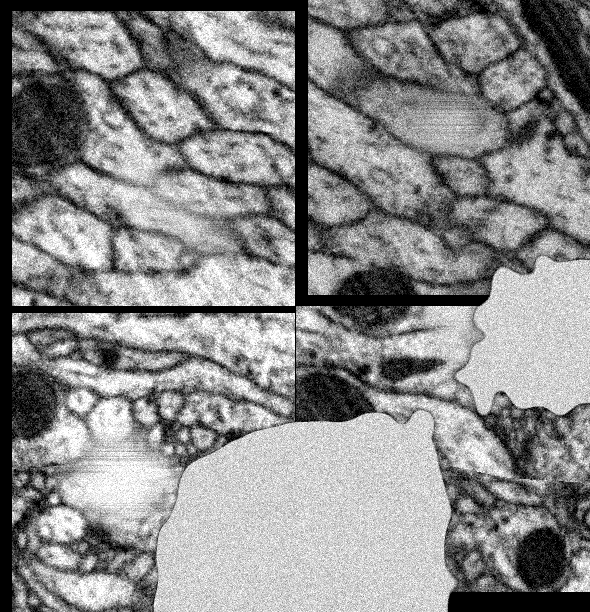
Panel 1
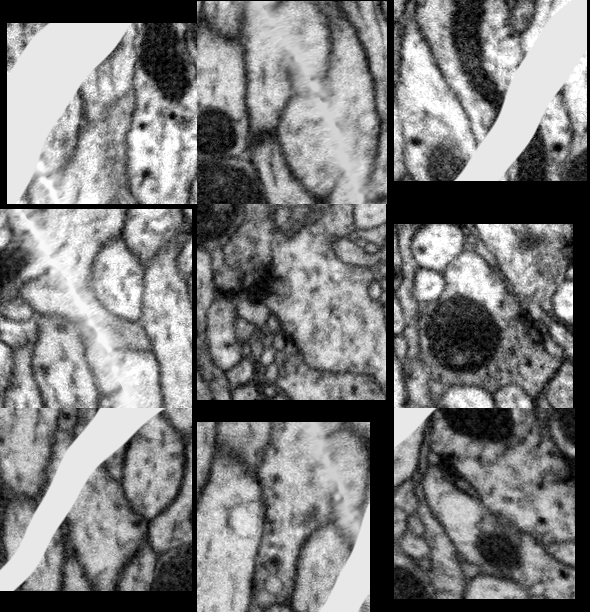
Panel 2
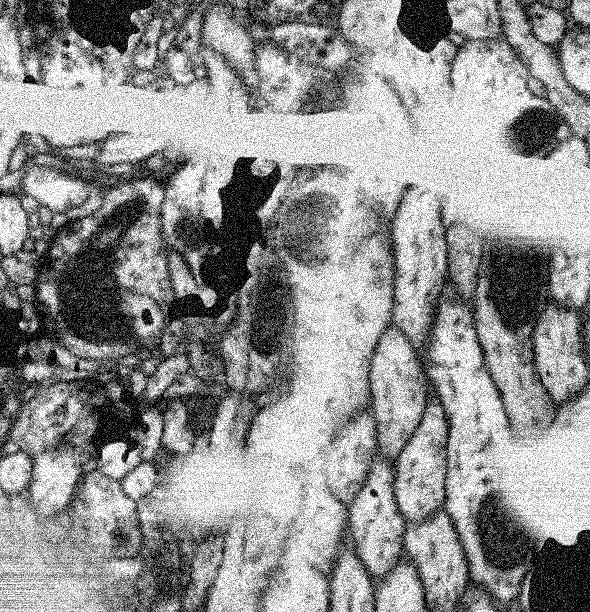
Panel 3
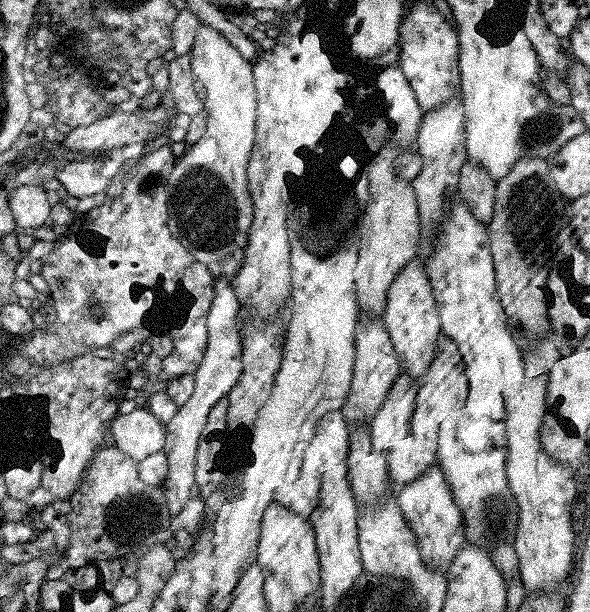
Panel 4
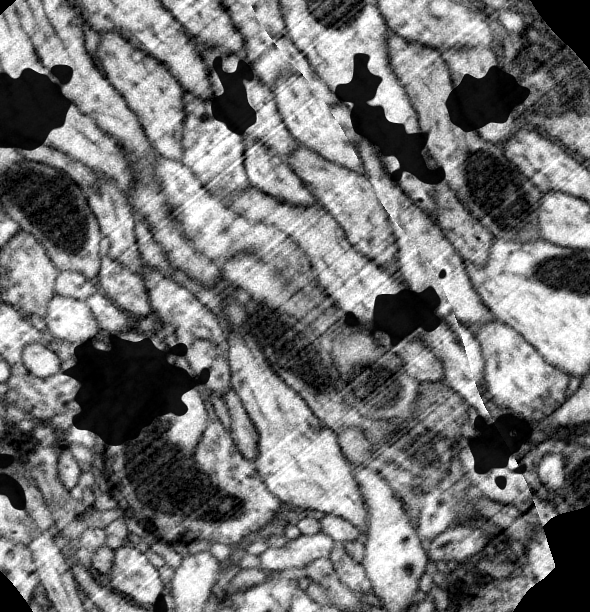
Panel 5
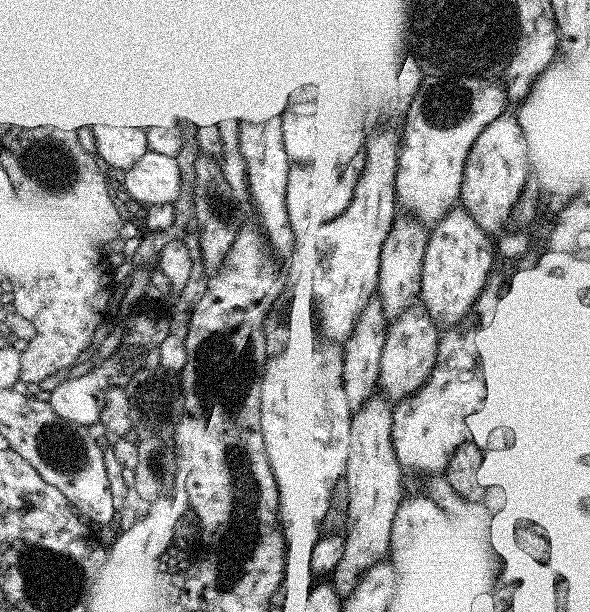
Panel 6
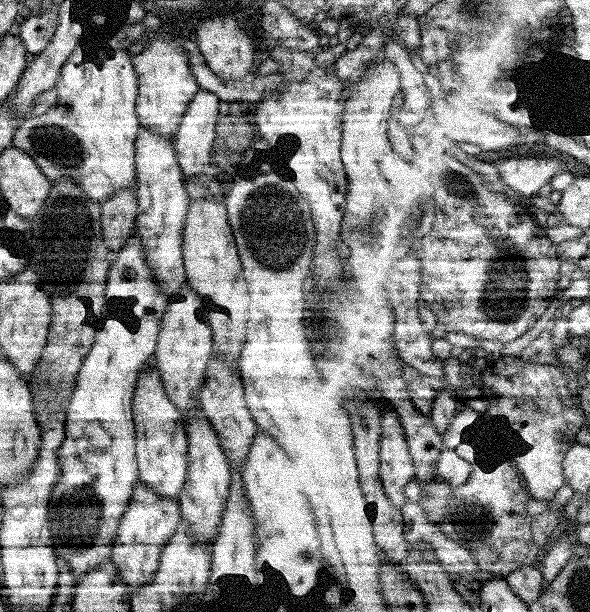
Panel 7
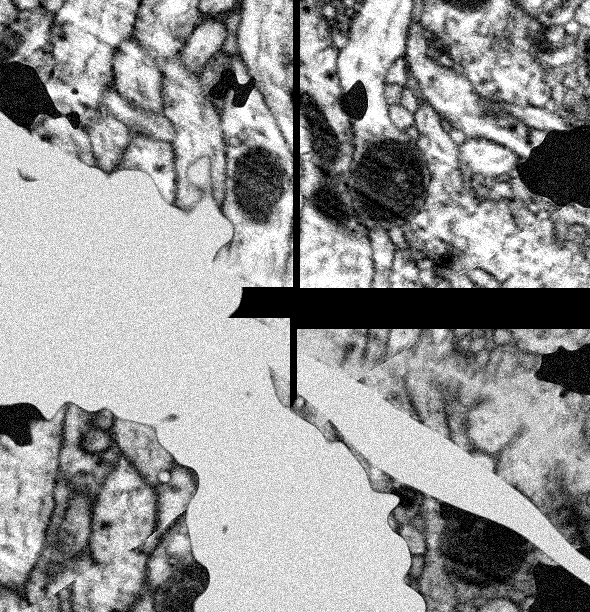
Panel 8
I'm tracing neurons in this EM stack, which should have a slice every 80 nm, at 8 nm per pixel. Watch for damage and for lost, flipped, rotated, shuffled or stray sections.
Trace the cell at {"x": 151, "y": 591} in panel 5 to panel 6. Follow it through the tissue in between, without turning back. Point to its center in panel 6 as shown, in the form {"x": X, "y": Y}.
{"x": 1, "y": 368}

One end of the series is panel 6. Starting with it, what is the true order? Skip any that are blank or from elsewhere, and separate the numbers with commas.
6, 2, 8, 1, 4, 7, 3, 5

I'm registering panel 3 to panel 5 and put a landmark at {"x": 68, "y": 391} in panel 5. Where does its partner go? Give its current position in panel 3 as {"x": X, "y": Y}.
{"x": 66, "y": 405}

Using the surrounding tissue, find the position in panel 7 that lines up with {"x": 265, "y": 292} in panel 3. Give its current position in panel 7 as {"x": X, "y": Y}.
{"x": 322, "y": 293}

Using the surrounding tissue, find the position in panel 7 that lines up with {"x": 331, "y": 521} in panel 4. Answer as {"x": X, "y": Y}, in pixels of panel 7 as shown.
{"x": 243, "y": 523}

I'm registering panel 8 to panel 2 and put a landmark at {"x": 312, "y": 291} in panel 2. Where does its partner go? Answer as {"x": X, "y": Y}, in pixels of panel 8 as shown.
{"x": 523, "y": 245}

